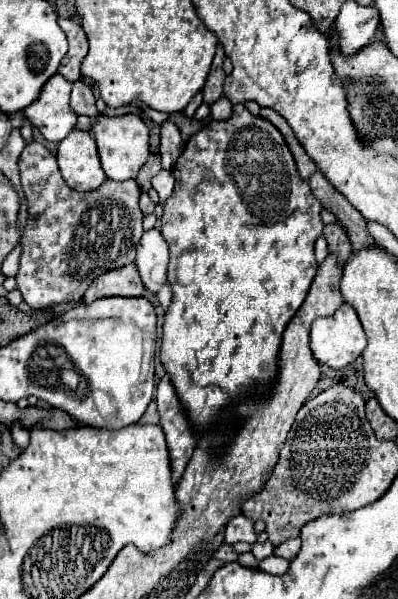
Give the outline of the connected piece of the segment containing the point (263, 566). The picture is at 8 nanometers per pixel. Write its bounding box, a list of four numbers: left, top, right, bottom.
[259,556,291,576]

